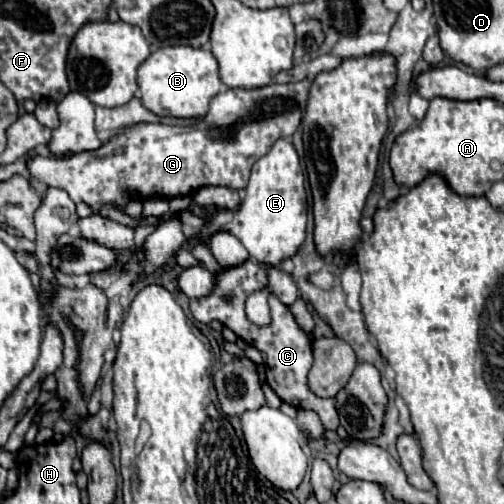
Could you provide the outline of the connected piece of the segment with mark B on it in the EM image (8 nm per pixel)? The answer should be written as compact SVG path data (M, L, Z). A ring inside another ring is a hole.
M165 46L153 52L137 70L141 102L159 116L193 118L205 116L211 98L221 90L217 60L209 48Z

